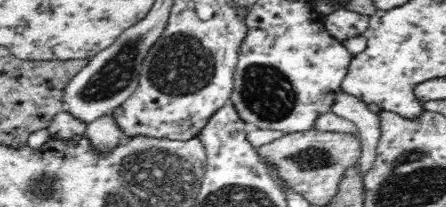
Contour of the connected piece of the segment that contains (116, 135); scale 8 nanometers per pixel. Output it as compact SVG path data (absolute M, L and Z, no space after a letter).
M108 113L98 120L87 125L86 135L92 143L92 147L98 153L107 153L111 151L120 140L127 138L126 133L120 129L120 125L116 125L114 115Z

